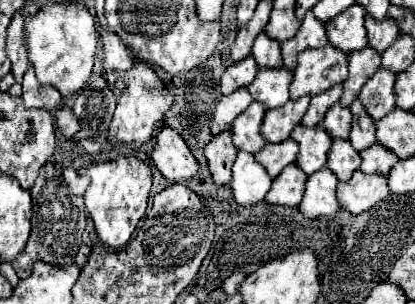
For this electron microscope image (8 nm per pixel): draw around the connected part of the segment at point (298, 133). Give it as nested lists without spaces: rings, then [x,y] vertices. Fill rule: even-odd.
[[[299,125],[291,133],[291,139],[299,145],[297,165],[305,175],[319,171],[327,161],[327,151],[331,149],[331,137],[323,127],[305,127]]]

